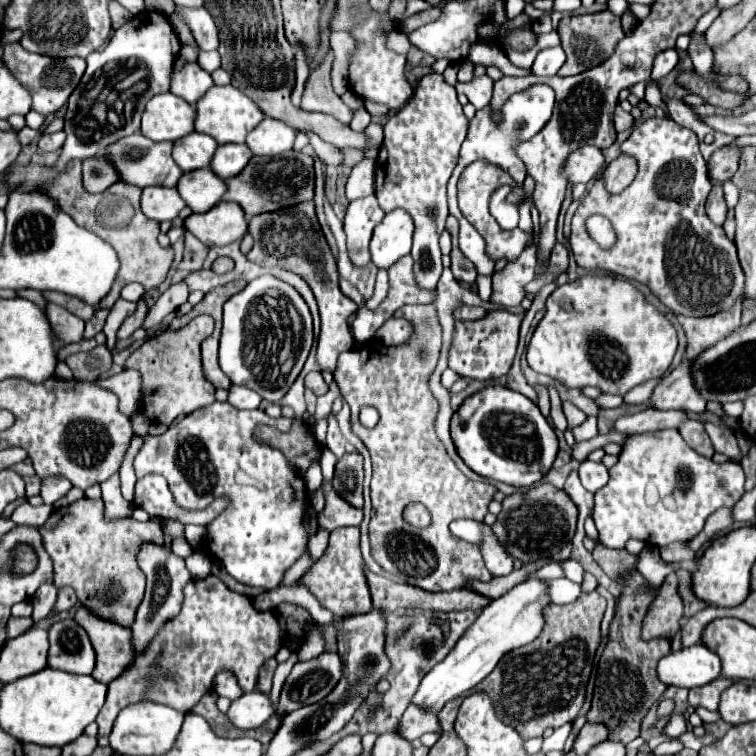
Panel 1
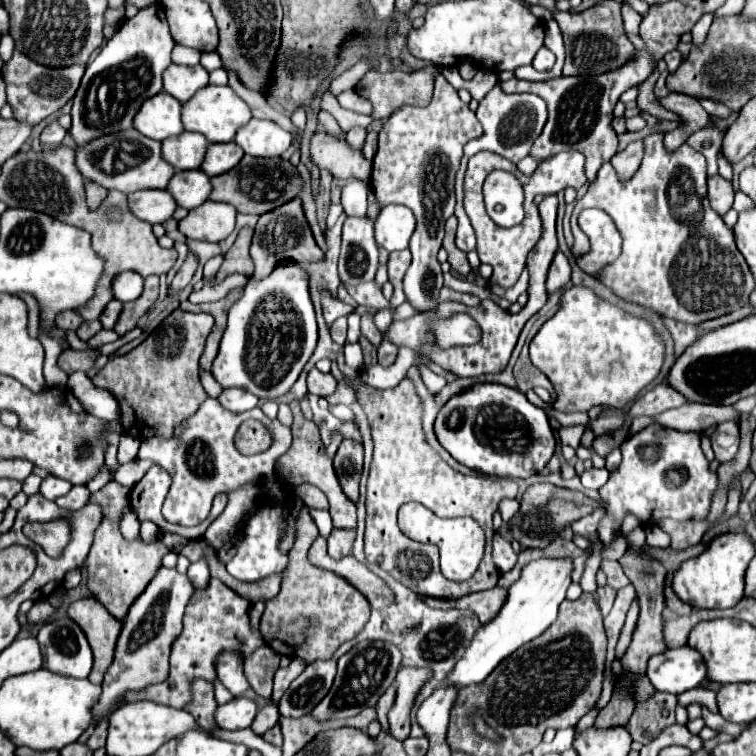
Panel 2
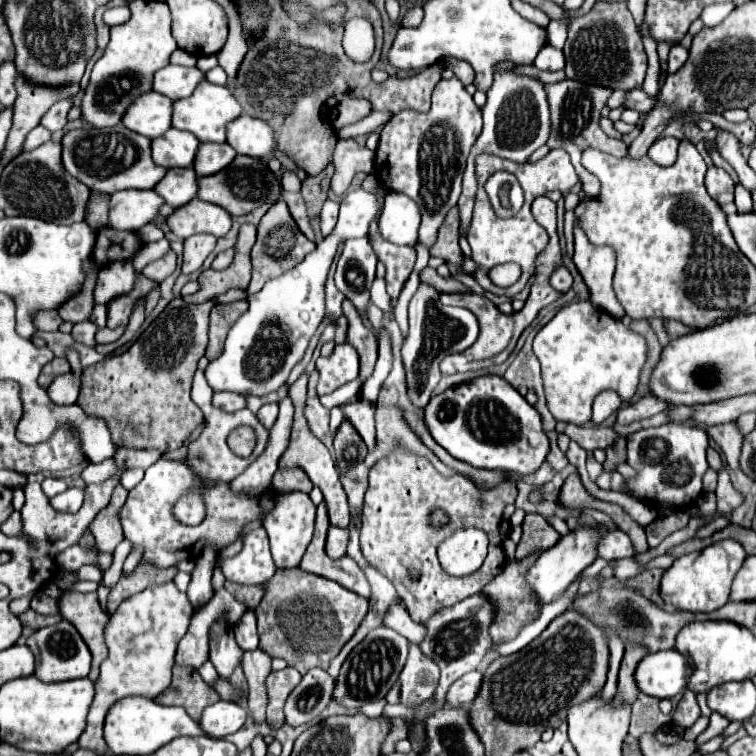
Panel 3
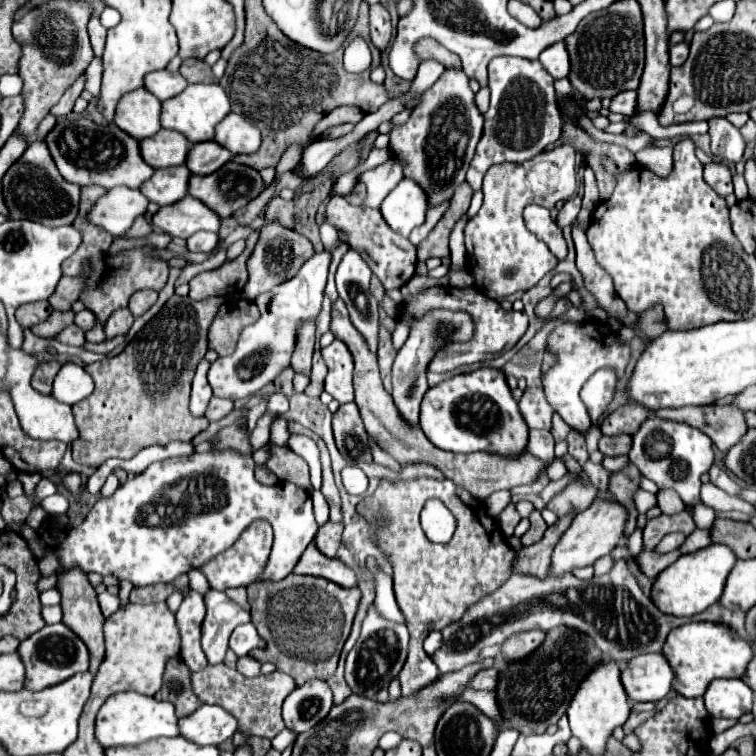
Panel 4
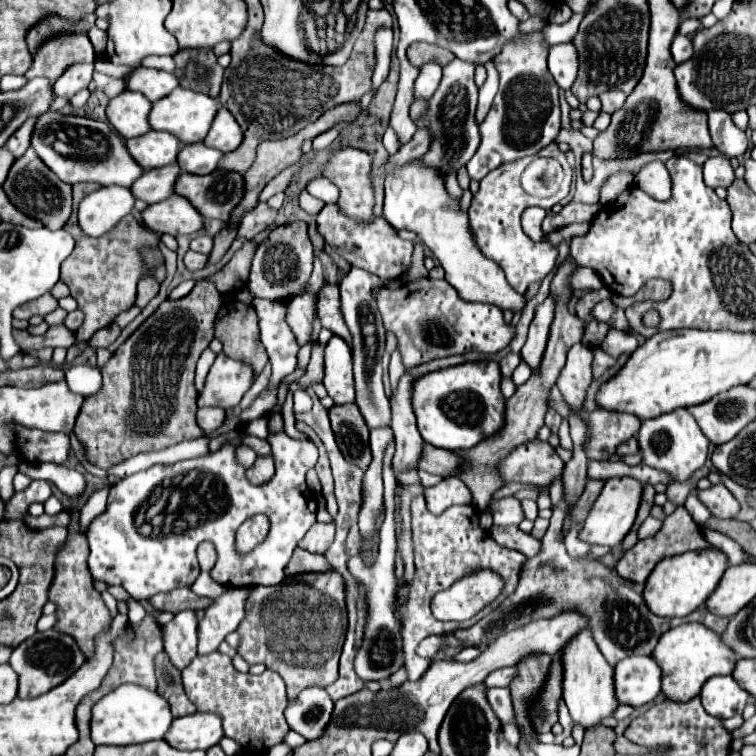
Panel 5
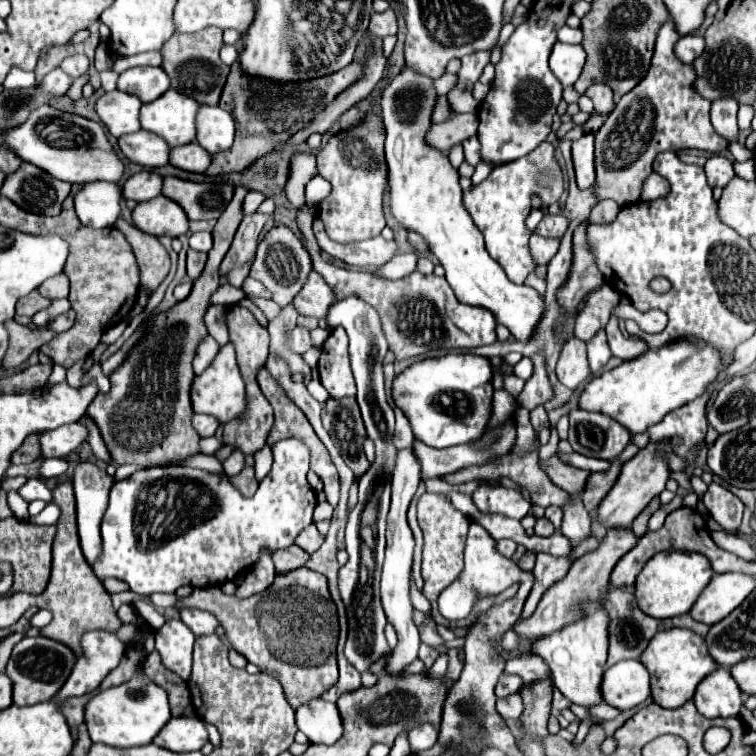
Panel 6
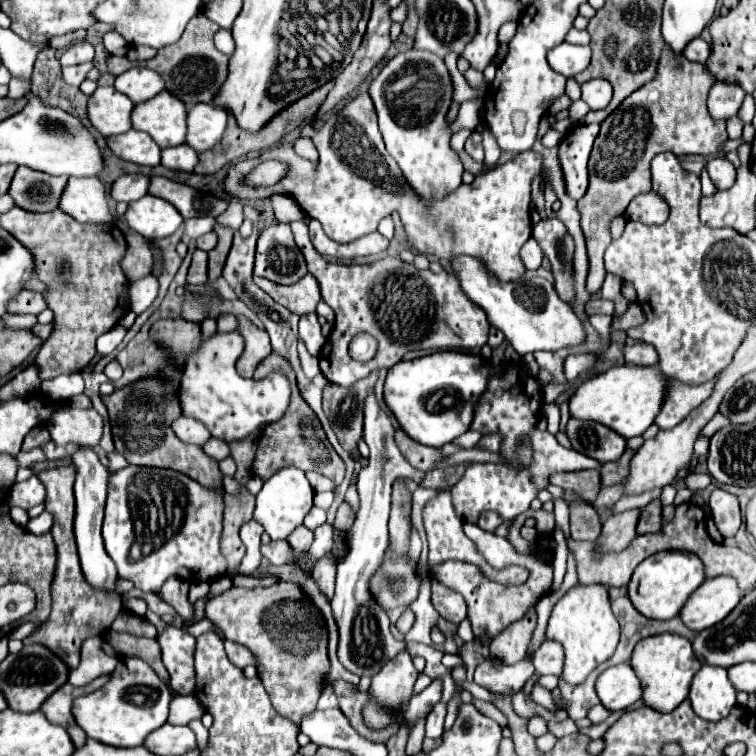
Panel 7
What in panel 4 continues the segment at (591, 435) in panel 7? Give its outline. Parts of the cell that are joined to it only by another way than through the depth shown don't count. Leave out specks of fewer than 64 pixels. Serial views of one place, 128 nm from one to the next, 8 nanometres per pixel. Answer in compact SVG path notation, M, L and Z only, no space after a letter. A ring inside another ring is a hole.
M626 404L608 414L602 422L602 434L616 436L616 434L634 434L640 424L650 416L648 408L642 408L642 404Z

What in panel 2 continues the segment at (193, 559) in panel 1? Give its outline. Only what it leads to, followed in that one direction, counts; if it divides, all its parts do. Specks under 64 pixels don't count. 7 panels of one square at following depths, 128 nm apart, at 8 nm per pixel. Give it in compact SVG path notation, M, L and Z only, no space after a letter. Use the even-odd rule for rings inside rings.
M198 560L198 562L190 564L190 568L188 568L188 578L190 578L190 582L194 584L194 588L202 588L204 584L208 584L210 572L208 572L208 566L204 564L204 560Z

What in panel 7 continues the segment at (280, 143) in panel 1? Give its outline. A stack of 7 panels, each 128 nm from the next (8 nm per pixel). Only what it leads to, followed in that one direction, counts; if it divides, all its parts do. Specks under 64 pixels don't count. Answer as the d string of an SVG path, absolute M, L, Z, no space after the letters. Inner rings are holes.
M194 104L188 110L186 142L196 152L206 152L222 140L226 124L226 112L216 104Z

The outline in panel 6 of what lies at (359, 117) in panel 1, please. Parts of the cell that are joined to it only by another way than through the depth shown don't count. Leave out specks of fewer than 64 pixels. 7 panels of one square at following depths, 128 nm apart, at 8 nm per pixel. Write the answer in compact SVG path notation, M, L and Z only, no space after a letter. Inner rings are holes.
M318 217L314 218L312 229L318 240L318 246L324 252L328 252L332 258L340 258L348 266L358 266L366 270L380 268L398 254L396 240L384 240L382 236L360 240L360 242L348 242L348 244L334 242L328 238L324 224Z

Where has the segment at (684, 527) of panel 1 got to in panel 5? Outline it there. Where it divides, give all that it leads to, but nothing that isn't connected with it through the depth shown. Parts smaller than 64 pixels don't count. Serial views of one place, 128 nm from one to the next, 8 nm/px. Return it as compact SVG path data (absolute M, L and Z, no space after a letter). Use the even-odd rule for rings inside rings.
M680 408L660 418L644 420L638 432L638 446L642 464L666 472L674 482L686 482L698 468L706 464L710 442L698 428L696 420L692 420L692 416L686 412L686 408ZM696 486L690 490L684 506L686 506L686 510L690 512L690 516L694 518L694 522L696 522L698 526L704 526L706 520L712 516L710 510L700 502L700 498L698 498L698 488L696 488Z

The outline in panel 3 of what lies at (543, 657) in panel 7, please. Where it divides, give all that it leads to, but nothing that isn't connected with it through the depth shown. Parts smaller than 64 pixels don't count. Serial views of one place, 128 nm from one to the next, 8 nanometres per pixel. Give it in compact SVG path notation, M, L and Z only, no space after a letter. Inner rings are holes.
M474 670L464 674L460 680L456 680L446 694L446 708L466 708L478 694L482 682L482 672Z

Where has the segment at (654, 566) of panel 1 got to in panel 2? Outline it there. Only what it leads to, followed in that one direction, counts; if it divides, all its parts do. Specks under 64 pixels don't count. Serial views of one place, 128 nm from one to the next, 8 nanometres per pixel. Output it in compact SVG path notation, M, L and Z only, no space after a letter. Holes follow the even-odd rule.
M636 597L631 604L631 607L627 613L625 624L621 630L620 637L615 650L615 657L622 658L624 652L627 650L630 640L632 637L632 633L636 627L636 623L639 617L639 603L638 598Z

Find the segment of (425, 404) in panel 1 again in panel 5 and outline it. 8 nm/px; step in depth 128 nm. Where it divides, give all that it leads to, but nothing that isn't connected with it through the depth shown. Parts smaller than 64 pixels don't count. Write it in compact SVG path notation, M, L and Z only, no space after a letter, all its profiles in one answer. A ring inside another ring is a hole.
M418 494L410 504L410 512L412 512L412 544L414 544L416 572L414 572L414 578L408 582L404 598L398 600L396 610L400 612L400 618L402 618L402 640L404 640L404 656L406 656L404 668L406 668L408 680L420 680L420 676L424 676L424 672L430 668L432 660L422 658L422 656L416 654L418 644L426 636L452 632L450 628L470 628L480 618L484 618L492 608L500 606L504 596L514 592L518 572L520 572L522 564L526 562L526 556L522 552L508 550L508 548L502 548L500 544L496 544L492 540L490 532L480 528L480 522L478 522L480 520L480 510L474 504L450 506L440 516L432 516L426 510L424 496ZM476 570L492 570L504 580L504 588L502 588L500 596L496 600L492 600L484 610L480 610L470 620L464 620L464 622L440 622L440 620L436 620L432 616L432 610L430 610L432 598L440 590L450 588L454 582L458 582L460 578L464 578L464 576L468 576Z

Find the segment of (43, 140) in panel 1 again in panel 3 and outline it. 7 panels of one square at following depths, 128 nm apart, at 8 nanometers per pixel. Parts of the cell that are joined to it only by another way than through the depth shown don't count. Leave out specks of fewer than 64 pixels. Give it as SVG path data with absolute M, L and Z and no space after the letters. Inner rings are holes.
M72 98L58 100L58 102L44 114L44 118L42 118L40 124L42 124L44 128L48 128L50 132L62 130L62 128L66 126L66 114L68 114L70 106L72 106Z

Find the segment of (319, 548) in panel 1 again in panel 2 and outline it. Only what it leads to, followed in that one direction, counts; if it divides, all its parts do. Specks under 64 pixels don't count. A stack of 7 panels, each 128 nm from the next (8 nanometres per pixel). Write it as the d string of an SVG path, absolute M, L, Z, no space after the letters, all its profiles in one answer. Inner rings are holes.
M310 508L310 514L312 518L314 518L314 522L316 522L316 526L318 526L318 530L320 530L320 536L324 536L324 538L328 538L330 536L330 532L332 532L332 522L330 522L330 514L328 514L328 510L316 510Z

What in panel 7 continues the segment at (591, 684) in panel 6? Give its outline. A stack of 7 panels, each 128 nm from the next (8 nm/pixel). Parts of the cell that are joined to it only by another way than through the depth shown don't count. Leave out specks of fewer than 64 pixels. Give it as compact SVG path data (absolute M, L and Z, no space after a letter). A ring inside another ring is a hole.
M574 586L554 606L546 628L546 640L556 640L564 648L562 680L566 680L570 686L582 684L600 662L606 662L614 654L618 638L620 626L610 610L608 588L604 586Z

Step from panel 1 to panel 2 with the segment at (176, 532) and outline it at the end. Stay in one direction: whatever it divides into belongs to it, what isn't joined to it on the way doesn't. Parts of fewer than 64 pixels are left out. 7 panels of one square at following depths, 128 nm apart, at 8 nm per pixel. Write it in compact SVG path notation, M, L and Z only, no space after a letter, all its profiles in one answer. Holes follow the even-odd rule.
M169 532L163 533L160 536L160 540L170 549L175 550L178 553L189 542L187 539L171 534Z

